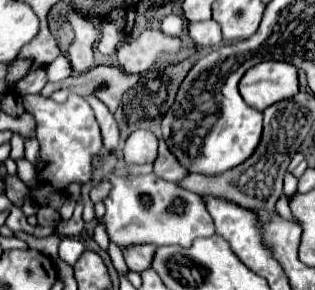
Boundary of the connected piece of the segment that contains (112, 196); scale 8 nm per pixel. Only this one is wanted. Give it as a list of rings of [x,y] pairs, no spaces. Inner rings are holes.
[[[103,151],[99,161],[95,163],[93,173],[93,185],[99,183],[101,177],[109,177],[113,183],[111,193],[103,201],[107,207],[107,213],[103,217],[103,225],[107,229],[109,239],[119,247],[127,249],[133,245],[179,245],[179,247],[191,247],[191,243],[197,237],[209,237],[215,233],[213,219],[209,211],[205,209],[203,199],[197,193],[185,191],[175,183],[157,179],[155,175],[139,175],[139,177],[115,177],[113,171],[121,165],[121,157]]]

